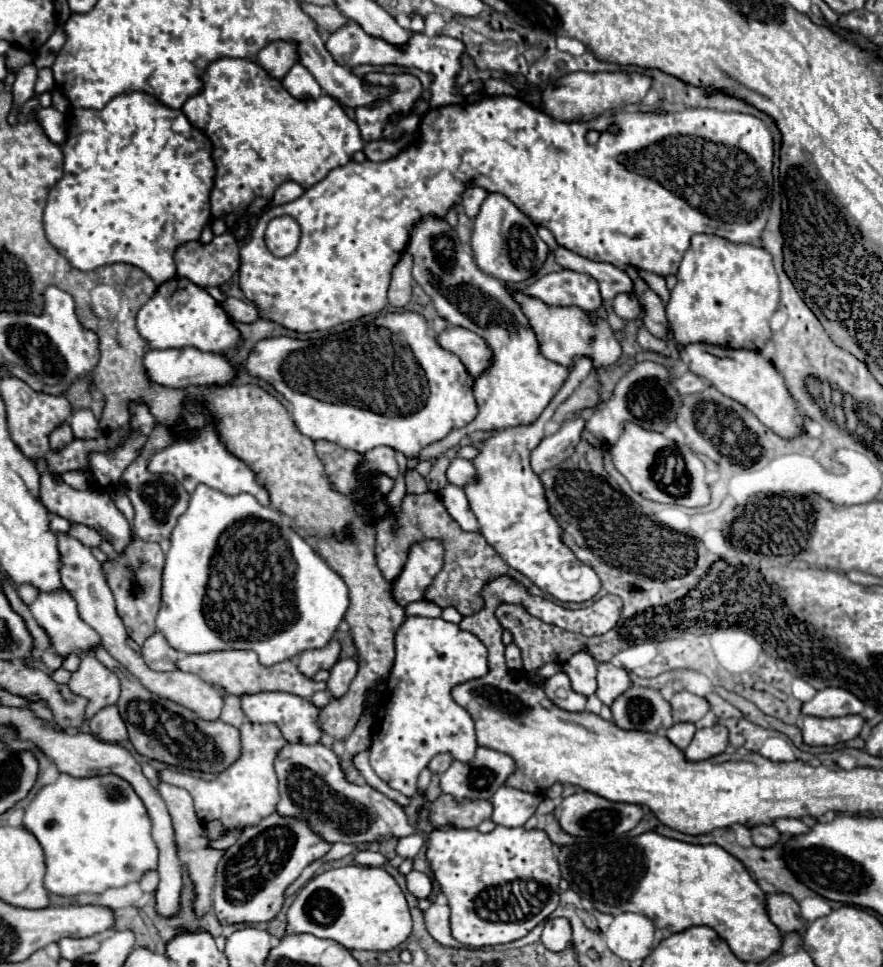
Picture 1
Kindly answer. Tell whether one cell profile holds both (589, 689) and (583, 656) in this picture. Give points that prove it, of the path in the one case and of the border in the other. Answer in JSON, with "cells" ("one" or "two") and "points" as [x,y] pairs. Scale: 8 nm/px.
{"cells":"one","points":[[583,679]]}

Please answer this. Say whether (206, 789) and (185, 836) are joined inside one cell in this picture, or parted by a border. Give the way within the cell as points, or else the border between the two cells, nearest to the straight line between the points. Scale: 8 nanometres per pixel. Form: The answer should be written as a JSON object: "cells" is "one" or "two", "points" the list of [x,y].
{"cells":"two","points":[[161,779],[168,784],[186,789],[190,793],[190,796],[193,798],[196,816],[199,818],[200,824],[205,825]]}

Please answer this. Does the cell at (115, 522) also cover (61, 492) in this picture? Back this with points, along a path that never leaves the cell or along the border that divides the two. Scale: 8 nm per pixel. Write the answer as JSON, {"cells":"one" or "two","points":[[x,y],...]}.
{"cells":"one","points":[[91,497]]}

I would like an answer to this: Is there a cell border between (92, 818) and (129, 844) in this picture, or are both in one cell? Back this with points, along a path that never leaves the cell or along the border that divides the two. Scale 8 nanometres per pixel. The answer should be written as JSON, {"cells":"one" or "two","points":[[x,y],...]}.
{"cells":"one","points":[[109,836]]}

